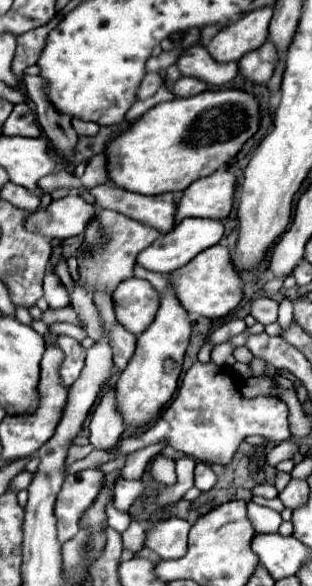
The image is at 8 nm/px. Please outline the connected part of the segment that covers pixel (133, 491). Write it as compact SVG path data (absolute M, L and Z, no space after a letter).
M120 477L114 487L114 507L118 511L128 511L132 503L142 495L142 491L144 491L142 481L126 481Z

